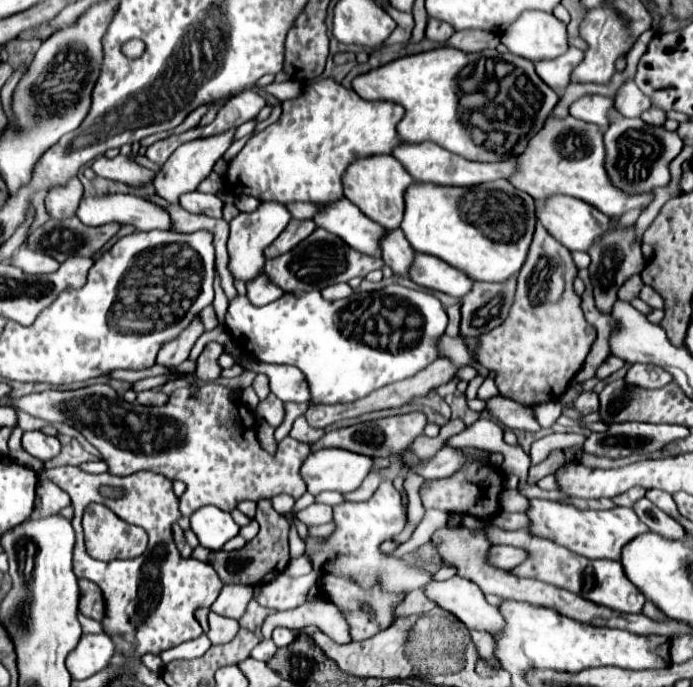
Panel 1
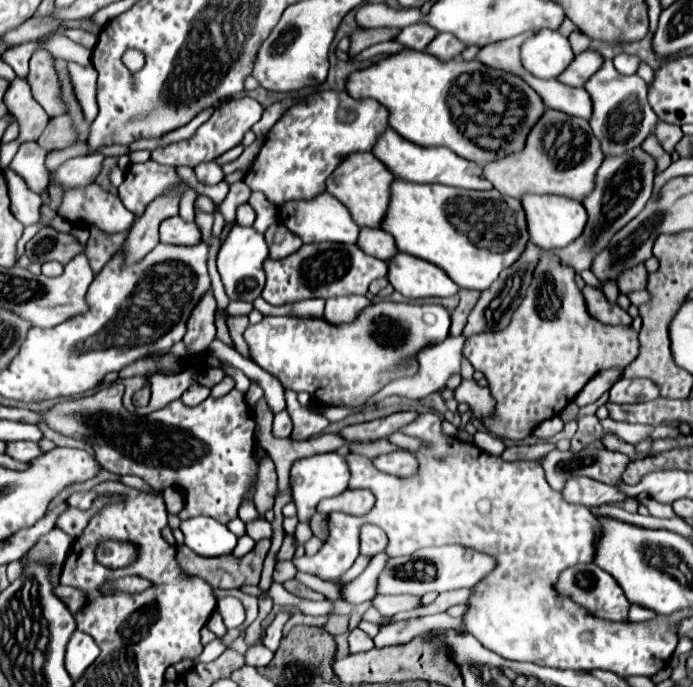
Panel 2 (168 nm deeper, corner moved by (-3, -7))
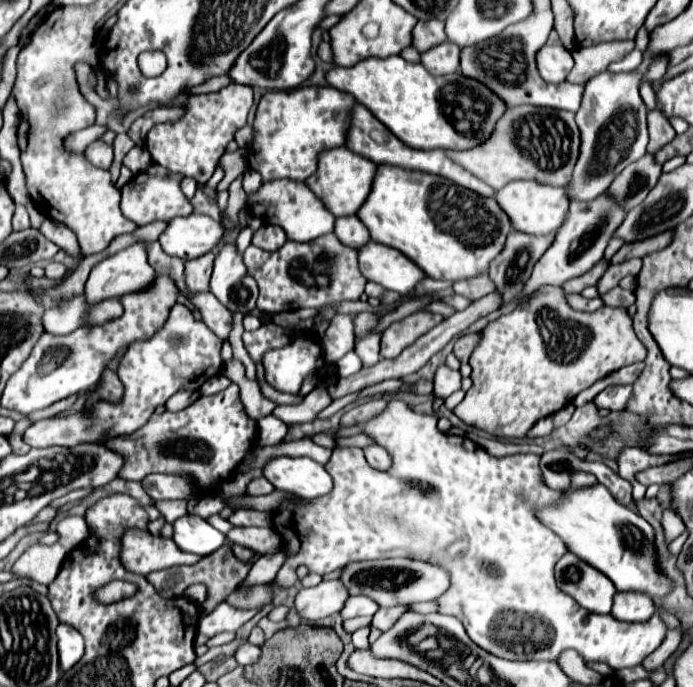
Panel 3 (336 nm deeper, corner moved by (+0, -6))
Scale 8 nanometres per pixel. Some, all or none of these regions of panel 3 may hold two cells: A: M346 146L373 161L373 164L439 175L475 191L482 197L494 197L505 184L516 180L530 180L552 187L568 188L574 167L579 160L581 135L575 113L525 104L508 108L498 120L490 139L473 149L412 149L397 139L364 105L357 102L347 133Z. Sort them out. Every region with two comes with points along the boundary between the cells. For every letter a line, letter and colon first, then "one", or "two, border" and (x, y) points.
A: two, border (446, 150), (445, 152), (455, 162), (458, 162), (470, 173), (480, 178), (495, 192)

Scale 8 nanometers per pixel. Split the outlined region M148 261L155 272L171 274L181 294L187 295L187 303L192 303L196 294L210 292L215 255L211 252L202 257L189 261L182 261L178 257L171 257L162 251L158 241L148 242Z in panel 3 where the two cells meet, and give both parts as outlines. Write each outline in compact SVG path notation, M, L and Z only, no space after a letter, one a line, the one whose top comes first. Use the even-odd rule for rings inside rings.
M158 241L148 242L148 261L152 265L155 272L162 272L171 274L177 288L180 289L181 294L187 295L184 279L184 261L178 257L171 257L162 251L161 244Z
M211 252L202 257L184 262L184 279L186 284L187 303L192 303L196 294L210 292L210 279L212 277L215 255Z

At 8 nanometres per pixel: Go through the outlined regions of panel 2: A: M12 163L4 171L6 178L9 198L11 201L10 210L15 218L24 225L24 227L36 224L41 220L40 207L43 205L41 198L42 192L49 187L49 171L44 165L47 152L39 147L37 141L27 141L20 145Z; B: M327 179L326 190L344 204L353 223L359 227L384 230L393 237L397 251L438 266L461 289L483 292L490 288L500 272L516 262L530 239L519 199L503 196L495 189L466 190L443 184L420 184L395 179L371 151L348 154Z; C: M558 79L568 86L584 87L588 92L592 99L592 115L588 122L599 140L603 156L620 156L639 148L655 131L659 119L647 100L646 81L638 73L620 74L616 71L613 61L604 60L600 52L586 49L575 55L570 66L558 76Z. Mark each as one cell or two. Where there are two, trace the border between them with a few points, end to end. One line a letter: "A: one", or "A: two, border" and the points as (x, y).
A: two, border (7, 169), (14, 170), (32, 190), (40, 194)
B: two, border (395, 179), (390, 184), (390, 196), (379, 224), (380, 227)
C: two, border (603, 59), (601, 66), (583, 86)

